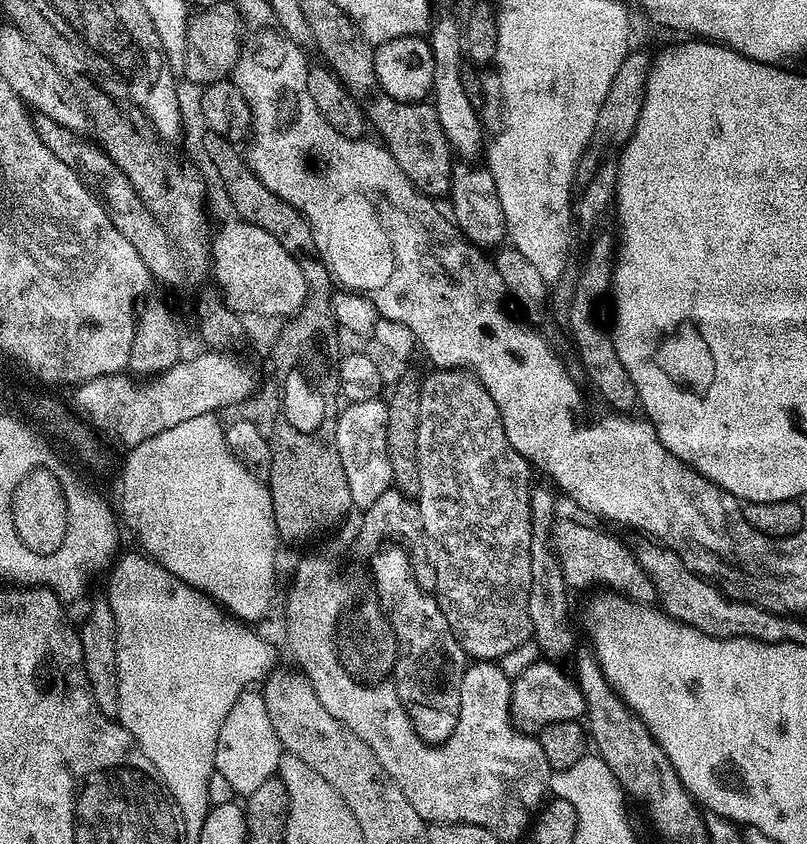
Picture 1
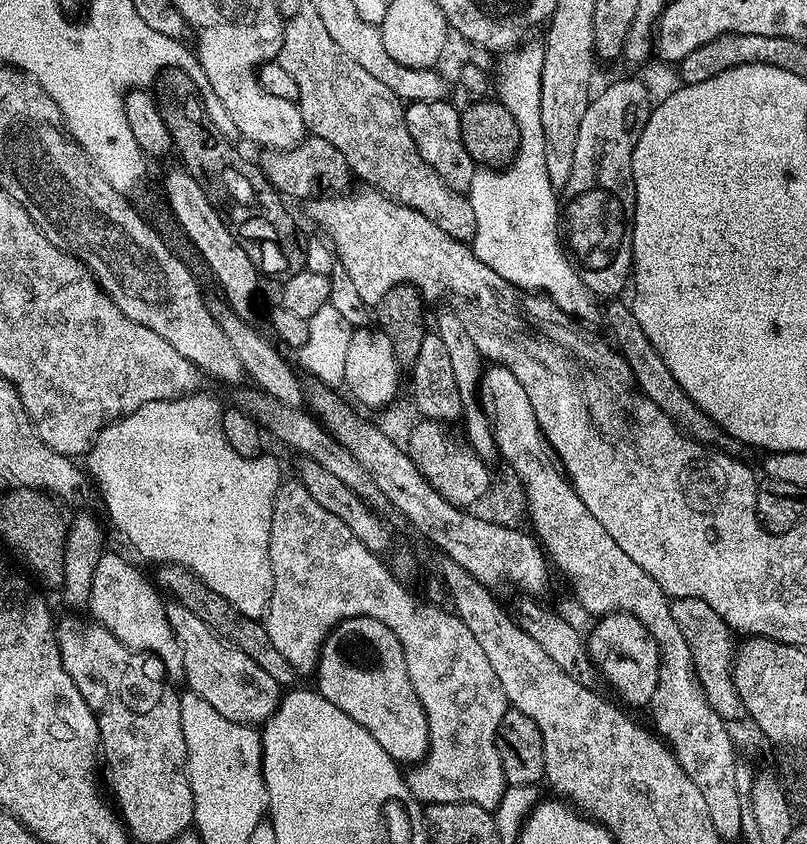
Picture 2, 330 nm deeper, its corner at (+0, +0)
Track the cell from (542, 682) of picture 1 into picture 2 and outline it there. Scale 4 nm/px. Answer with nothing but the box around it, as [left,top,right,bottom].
[586,612,660,705]

